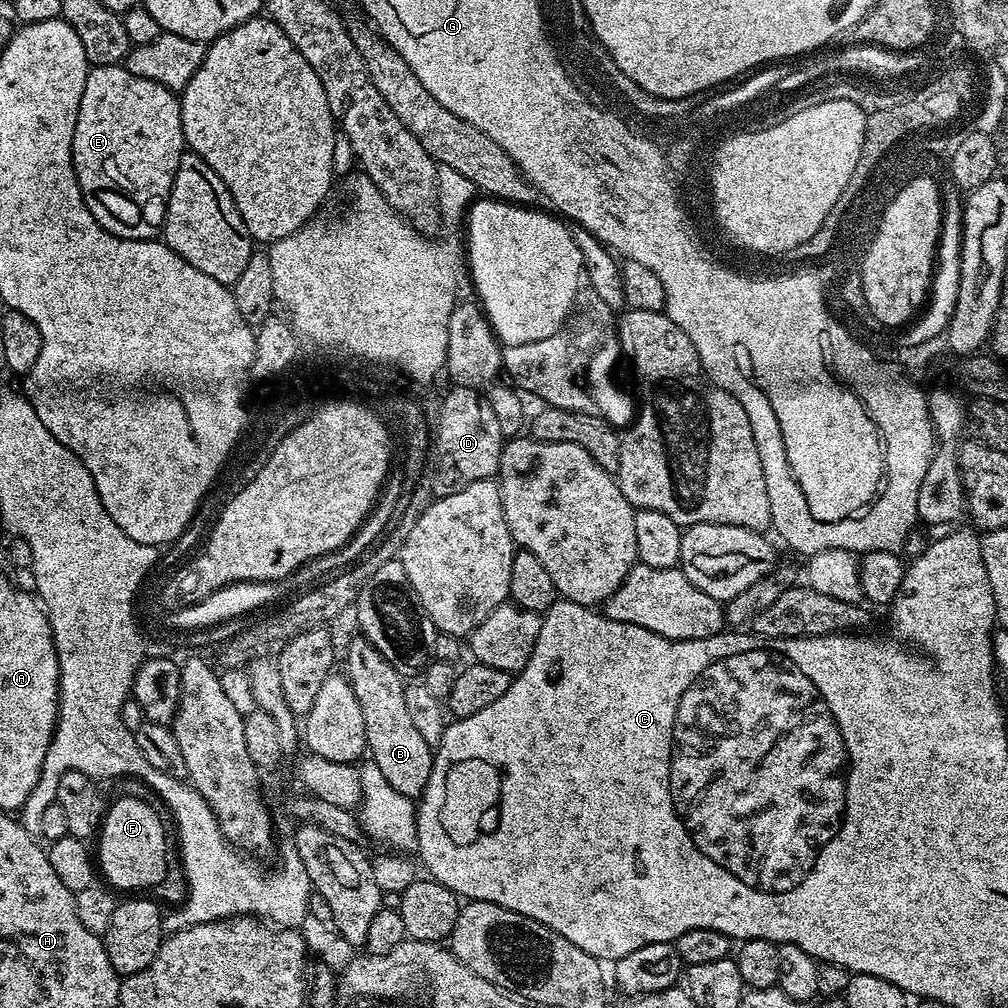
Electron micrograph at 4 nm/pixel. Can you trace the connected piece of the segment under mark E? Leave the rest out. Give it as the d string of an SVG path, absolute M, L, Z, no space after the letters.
M119 64L89 67L86 90L82 90L82 102L78 106L74 126L72 161L82 198L90 214L94 214L107 232L123 240L150 240L161 235L172 176L178 170L178 162L185 151L177 93L158 82L150 82L150 78L130 74L130 70Z

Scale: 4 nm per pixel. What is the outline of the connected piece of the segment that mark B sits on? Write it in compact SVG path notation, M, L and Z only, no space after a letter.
M363 635L356 637L348 644L348 672L346 679L352 684L354 694L362 706L362 722L366 722L366 742L372 756L371 763L382 770L386 782L398 790L398 794L419 798L430 782L430 770L434 759L434 748L418 734L404 697L405 677L401 676L369 640Z

